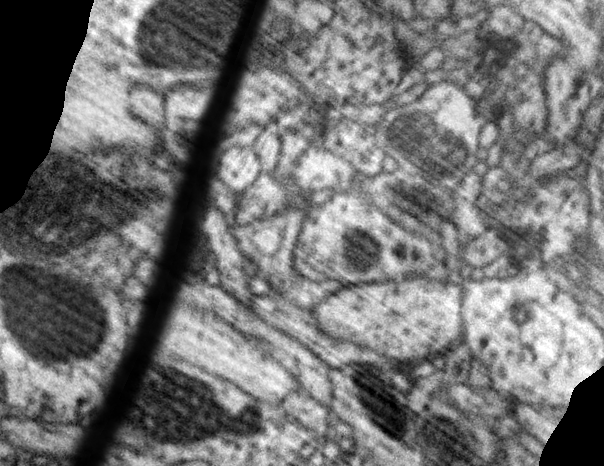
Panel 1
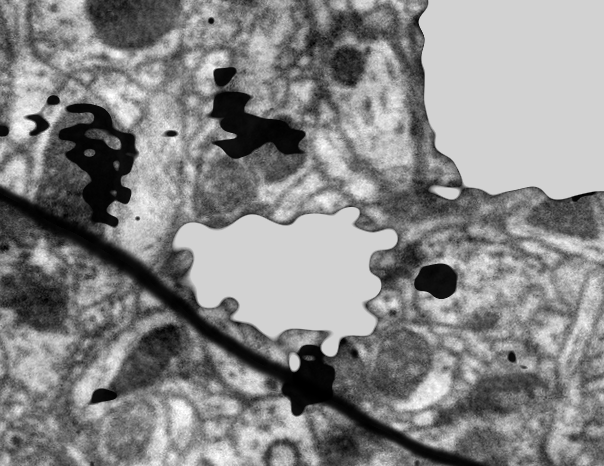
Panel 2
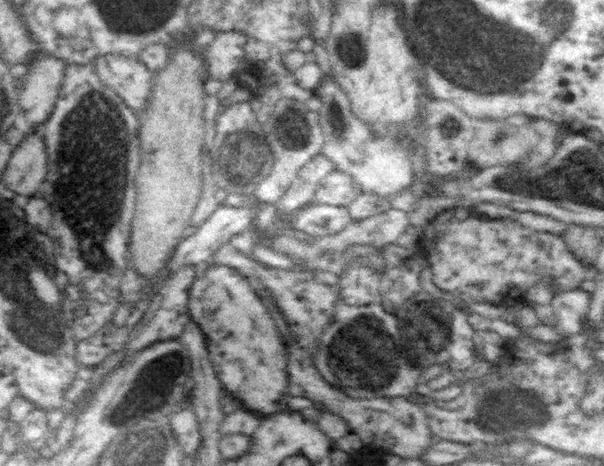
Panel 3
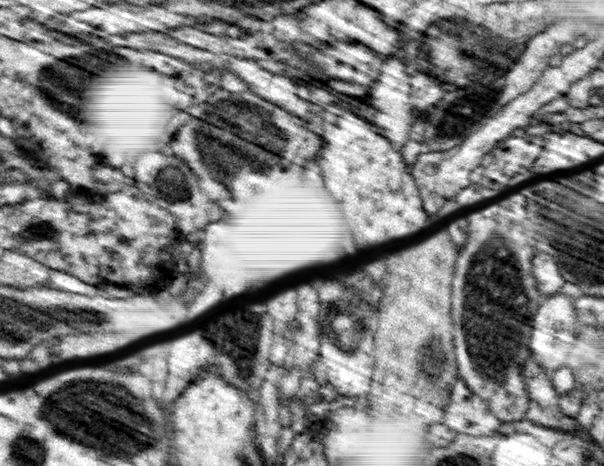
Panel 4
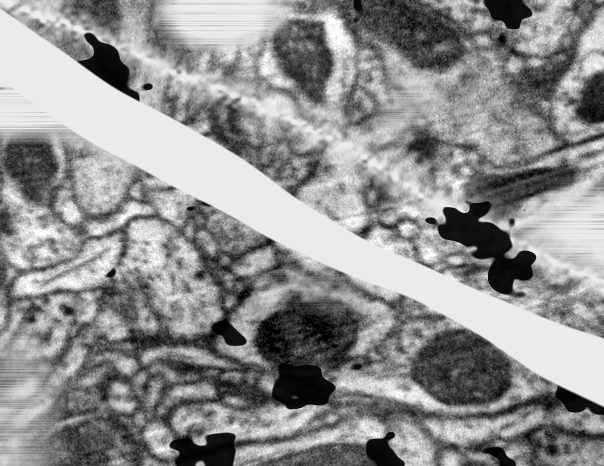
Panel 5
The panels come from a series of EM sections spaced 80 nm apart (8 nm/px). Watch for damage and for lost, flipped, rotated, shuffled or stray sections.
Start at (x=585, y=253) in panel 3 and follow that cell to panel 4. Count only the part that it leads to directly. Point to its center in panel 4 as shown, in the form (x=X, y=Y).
(x=14, y=269)

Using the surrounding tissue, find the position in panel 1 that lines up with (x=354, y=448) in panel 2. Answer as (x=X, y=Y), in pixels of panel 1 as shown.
(x=524, y=238)

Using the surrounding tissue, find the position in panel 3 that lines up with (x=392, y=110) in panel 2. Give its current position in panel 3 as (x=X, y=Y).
(x=400, y=95)

